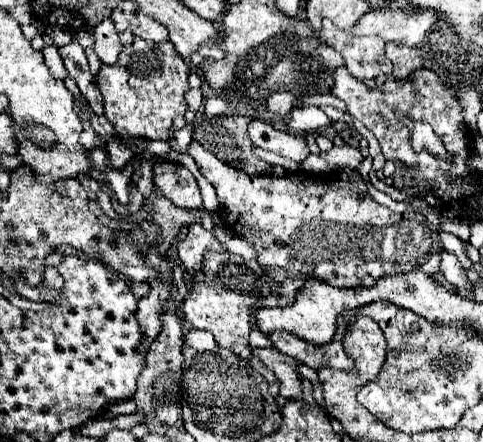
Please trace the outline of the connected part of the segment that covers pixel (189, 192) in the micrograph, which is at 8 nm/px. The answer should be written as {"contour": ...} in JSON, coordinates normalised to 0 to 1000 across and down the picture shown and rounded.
{"contour":[[[319,371],[319,403],[323,430],[352,448],[360,466],[385,475],[418,471],[418,443],[406,403],[381,380],[364,371]]]}

